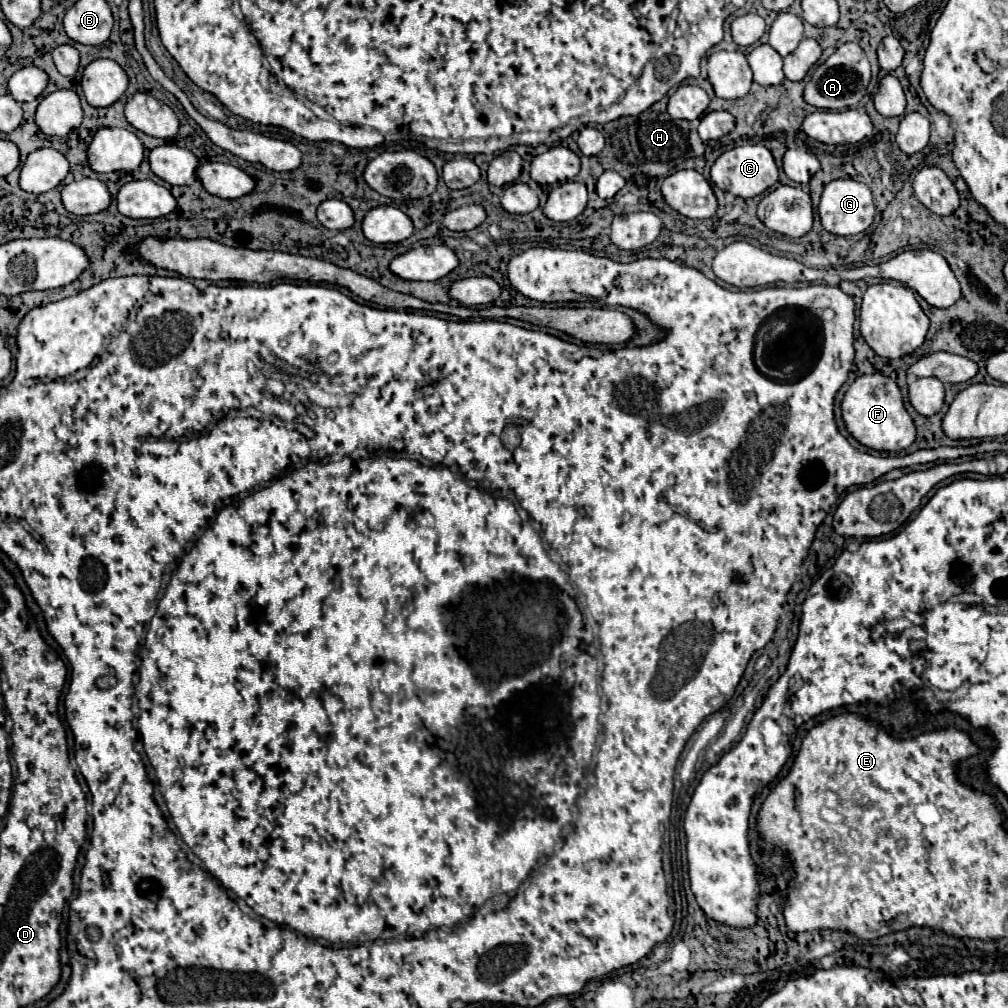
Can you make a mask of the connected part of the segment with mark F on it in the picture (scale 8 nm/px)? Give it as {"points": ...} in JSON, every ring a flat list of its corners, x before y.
{"points":[[872,374,872,376,860,376,856,378,850,388,844,394,844,400,840,404,842,408,842,420,846,424,846,430,864,446,878,450,878,452,898,452,908,448,916,438,916,428,910,418,910,414,904,408,902,394,894,380]]}

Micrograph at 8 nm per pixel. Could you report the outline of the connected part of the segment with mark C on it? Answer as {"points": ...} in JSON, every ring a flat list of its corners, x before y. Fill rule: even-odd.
{"points":[[744,144,740,148,732,148,718,156,718,160,712,166,712,182,724,190,732,192,740,198,754,198,764,194,768,188,772,188,778,182,778,168,774,162,772,152,762,144]]}

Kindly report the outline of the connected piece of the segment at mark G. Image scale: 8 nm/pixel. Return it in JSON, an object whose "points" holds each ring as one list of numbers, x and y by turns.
{"points":[[832,180,830,184,826,184,822,198,820,198,820,206,818,206,818,214,822,220,822,226,836,236,852,236,852,234,860,234,864,232,876,216,876,206,874,206,874,198,870,188,864,182,856,182,856,180]]}

